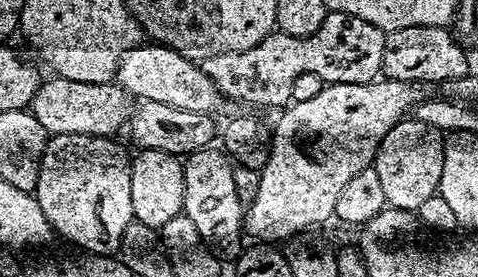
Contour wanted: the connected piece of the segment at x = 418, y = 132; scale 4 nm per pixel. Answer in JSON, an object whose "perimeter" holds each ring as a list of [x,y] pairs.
{"perimeter":[[[404,118],[400,124],[393,126],[393,130],[389,130],[389,134],[385,134],[385,138],[375,155],[373,167],[377,170],[377,178],[381,182],[381,187],[390,207],[418,210],[421,202],[425,202],[425,198],[438,193],[444,143],[444,133],[437,131],[433,126],[425,126],[425,122],[417,122],[410,118]]]}

